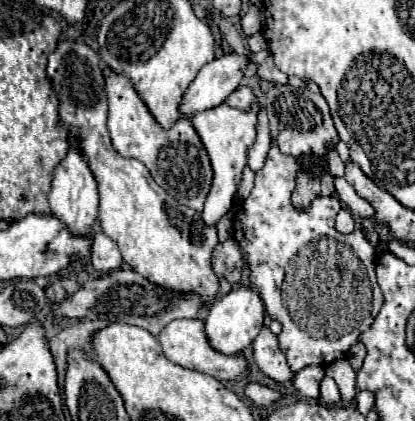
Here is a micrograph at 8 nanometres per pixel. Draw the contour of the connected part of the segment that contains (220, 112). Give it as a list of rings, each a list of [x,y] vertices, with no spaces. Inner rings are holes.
[[[257,102],[253,104],[251,112],[239,112],[227,104],[219,104],[211,110],[203,110],[193,114],[191,124],[197,130],[207,156],[211,160],[211,168],[213,168],[213,184],[211,190],[207,194],[205,200],[205,208],[201,212],[201,218],[207,226],[215,226],[223,214],[229,212],[233,196],[237,192],[237,186],[241,182],[241,172],[247,164],[247,150],[251,148],[251,144],[255,142],[255,120],[257,120]]]

